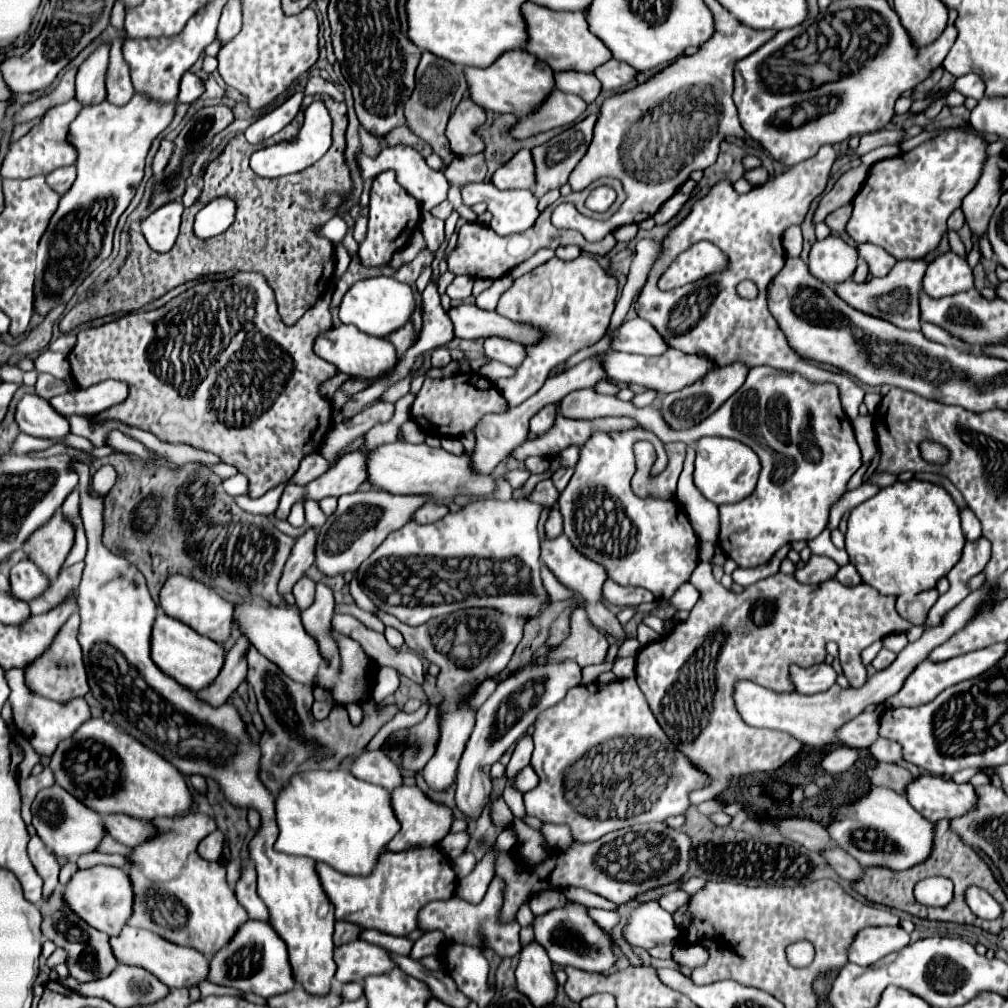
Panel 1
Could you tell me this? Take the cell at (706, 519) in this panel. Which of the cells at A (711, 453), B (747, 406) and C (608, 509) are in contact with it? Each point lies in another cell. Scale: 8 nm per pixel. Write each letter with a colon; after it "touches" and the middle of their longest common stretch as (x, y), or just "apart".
A: touches (694, 483)
B: touches (719, 524)
C: touches (689, 521)

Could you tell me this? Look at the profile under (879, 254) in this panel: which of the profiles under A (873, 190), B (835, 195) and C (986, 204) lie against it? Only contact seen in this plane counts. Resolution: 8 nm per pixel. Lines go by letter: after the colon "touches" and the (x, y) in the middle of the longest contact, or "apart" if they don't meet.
A: touches (881, 247)
B: apart
C: apart

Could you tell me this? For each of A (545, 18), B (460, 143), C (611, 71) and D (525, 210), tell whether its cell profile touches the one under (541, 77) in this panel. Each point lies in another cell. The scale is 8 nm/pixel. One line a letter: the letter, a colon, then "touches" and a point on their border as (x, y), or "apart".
A: touches (539, 59)
B: touches (475, 102)
C: apart
D: apart

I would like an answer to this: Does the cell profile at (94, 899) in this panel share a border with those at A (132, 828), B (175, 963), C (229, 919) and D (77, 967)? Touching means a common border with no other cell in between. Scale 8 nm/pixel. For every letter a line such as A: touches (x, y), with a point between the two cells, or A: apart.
A: apart
B: touches (118, 933)
C: touches (133, 895)
D: touches (80, 916)

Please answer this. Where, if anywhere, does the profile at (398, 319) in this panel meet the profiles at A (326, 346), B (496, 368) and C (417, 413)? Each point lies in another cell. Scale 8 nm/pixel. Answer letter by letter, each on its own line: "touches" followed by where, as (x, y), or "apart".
A: touches (364, 331)
B: apart
C: apart

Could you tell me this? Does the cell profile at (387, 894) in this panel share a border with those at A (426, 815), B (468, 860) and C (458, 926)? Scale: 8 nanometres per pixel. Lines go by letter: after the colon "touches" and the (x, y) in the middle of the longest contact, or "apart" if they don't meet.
A: touches (413, 847)
B: touches (453, 869)
C: touches (427, 904)

